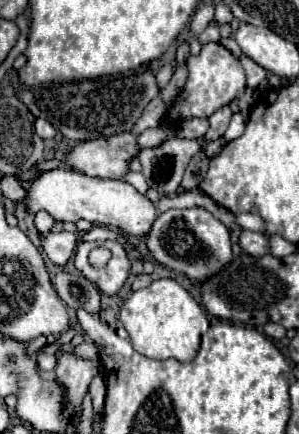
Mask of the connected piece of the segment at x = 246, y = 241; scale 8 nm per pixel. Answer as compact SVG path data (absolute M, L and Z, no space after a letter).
M243 230L239 236L239 246L245 254L249 254L253 258L261 258L261 256L269 254L269 240L259 232Z

